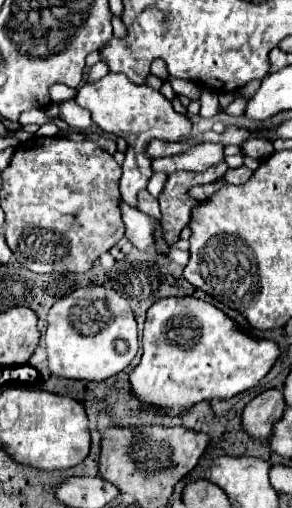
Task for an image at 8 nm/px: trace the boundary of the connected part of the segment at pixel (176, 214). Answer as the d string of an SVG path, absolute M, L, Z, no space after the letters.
M222 160L220 164L208 168L206 172L176 172L168 176L164 190L158 196L160 210L162 210L164 238L168 244L176 244L180 240L180 232L188 224L190 214L198 204L198 200L192 198L188 190L192 186L220 180L226 170L228 170L228 164Z

